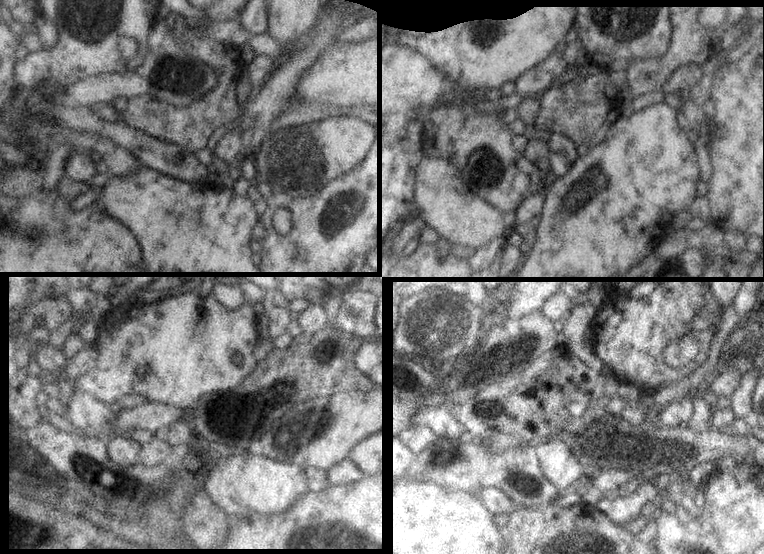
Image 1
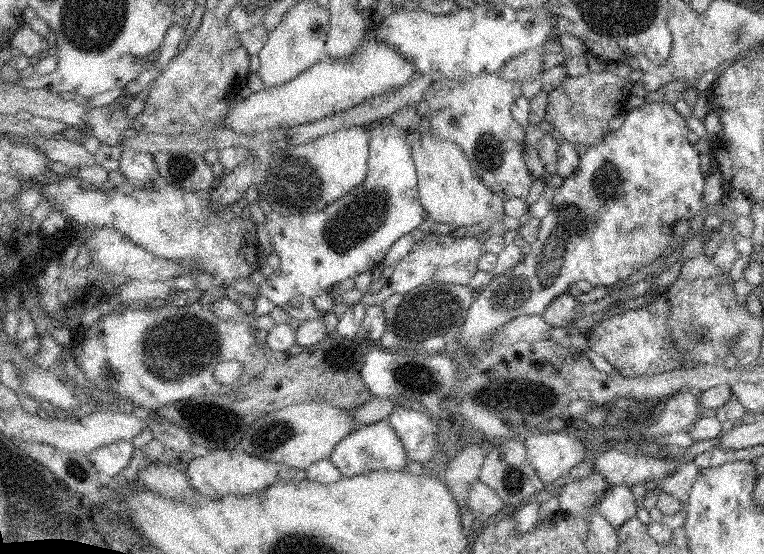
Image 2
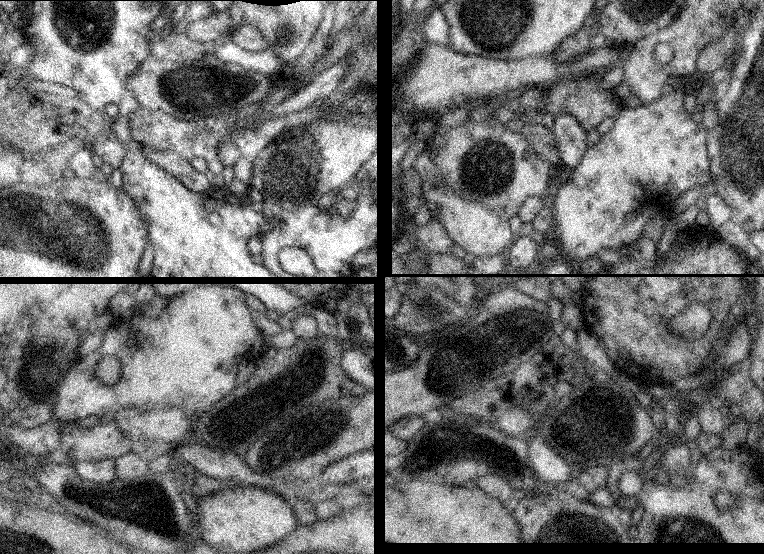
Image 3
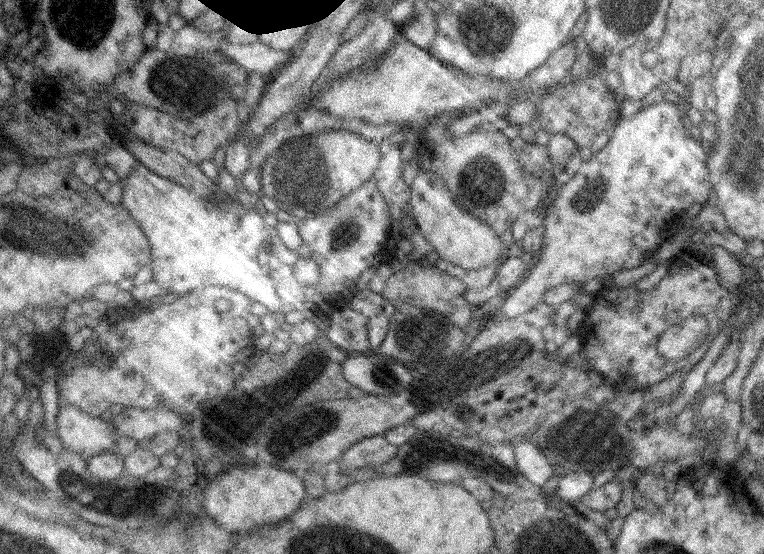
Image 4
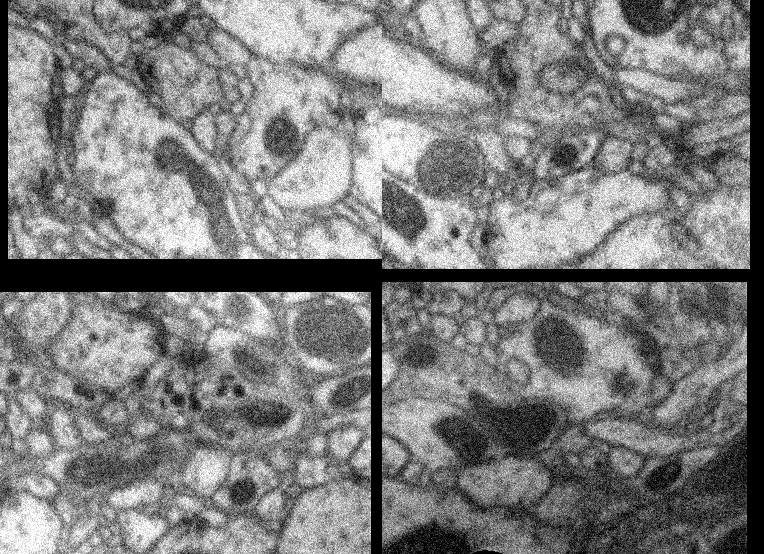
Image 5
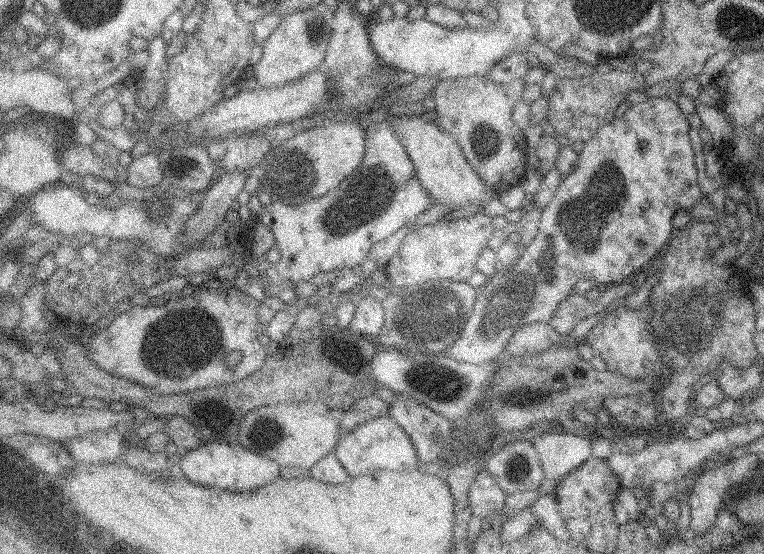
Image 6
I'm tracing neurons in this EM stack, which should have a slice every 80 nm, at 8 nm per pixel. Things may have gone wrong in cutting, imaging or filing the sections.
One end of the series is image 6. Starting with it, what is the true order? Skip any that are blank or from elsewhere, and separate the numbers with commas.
6, 2, 5, 1, 4, 3

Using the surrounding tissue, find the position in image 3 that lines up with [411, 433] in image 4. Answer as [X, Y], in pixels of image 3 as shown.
[424, 423]

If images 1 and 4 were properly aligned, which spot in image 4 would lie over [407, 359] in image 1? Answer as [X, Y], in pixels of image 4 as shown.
[395, 366]

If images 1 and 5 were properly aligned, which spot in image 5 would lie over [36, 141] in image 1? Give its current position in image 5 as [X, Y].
[708, 129]

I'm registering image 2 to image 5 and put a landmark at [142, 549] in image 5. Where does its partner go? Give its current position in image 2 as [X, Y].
[611, 526]

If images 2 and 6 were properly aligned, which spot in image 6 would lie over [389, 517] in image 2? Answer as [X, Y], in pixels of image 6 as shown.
[397, 516]

